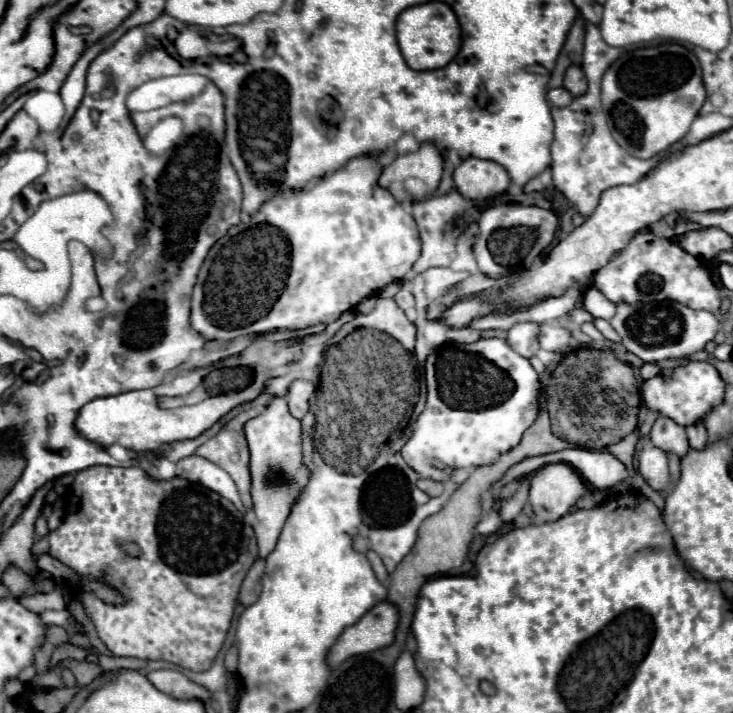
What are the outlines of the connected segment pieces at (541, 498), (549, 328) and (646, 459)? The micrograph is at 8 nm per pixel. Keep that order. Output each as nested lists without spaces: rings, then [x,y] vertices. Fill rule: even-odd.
[[[550,463],[532,473],[530,505],[542,521],[564,517],[570,507],[590,493],[584,479],[568,463]]]
[[[544,323],[540,325],[540,347],[546,351],[568,351],[568,343],[572,339],[570,329],[562,325]]]
[[[646,445],[638,459],[638,471],[654,491],[666,491],[670,485],[668,457],[654,445]]]

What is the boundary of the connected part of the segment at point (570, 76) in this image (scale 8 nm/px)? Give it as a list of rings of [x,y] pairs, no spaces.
[[[570,67],[570,69],[566,71],[564,87],[566,87],[574,97],[578,97],[578,95],[584,95],[584,93],[586,93],[588,83],[586,83],[586,77],[584,77],[584,73],[582,73],[582,69],[580,69],[580,67]]]

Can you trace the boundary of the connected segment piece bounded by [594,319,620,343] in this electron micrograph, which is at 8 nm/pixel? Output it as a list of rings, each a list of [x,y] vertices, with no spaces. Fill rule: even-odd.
[[[596,319],[596,321],[594,321],[594,325],[598,327],[598,331],[600,331],[606,339],[620,343],[620,335],[616,335],[616,331],[610,327],[610,323],[608,323],[608,321],[604,321],[604,319]]]

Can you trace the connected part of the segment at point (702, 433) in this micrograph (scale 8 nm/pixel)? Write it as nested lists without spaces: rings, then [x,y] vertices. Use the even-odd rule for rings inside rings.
[[[696,423],[696,425],[690,425],[686,427],[686,433],[688,433],[688,439],[690,439],[690,447],[692,449],[704,449],[708,445],[708,435],[706,435],[706,427],[704,423]]]

